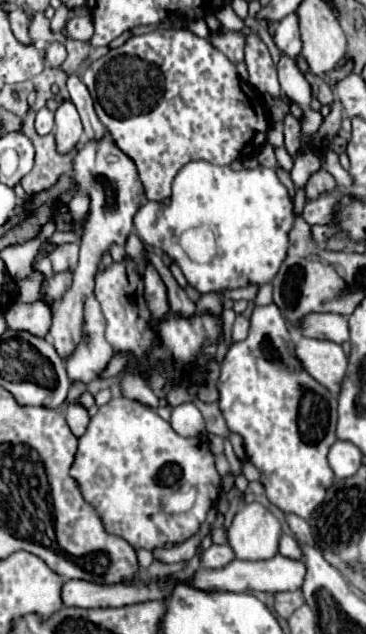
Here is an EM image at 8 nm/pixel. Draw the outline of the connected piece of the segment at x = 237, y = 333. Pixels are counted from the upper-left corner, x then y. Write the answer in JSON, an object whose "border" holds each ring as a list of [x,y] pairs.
{"border":[[[237,315],[233,323],[233,341],[243,341],[249,335],[249,319],[245,315]]]}

